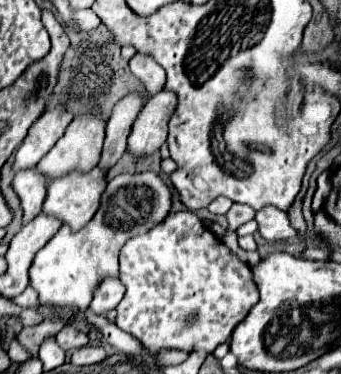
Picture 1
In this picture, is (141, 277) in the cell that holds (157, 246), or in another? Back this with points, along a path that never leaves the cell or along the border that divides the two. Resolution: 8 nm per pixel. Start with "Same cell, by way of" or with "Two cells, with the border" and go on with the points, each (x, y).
Same cell, by way of (145, 261)

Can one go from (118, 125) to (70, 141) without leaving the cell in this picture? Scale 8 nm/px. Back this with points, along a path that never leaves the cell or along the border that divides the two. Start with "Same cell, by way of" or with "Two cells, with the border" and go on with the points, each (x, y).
Two cells, with the border (98, 166), (98, 163), (100, 162), (102, 156), (103, 144), (105, 141), (105, 128), (108, 119)

